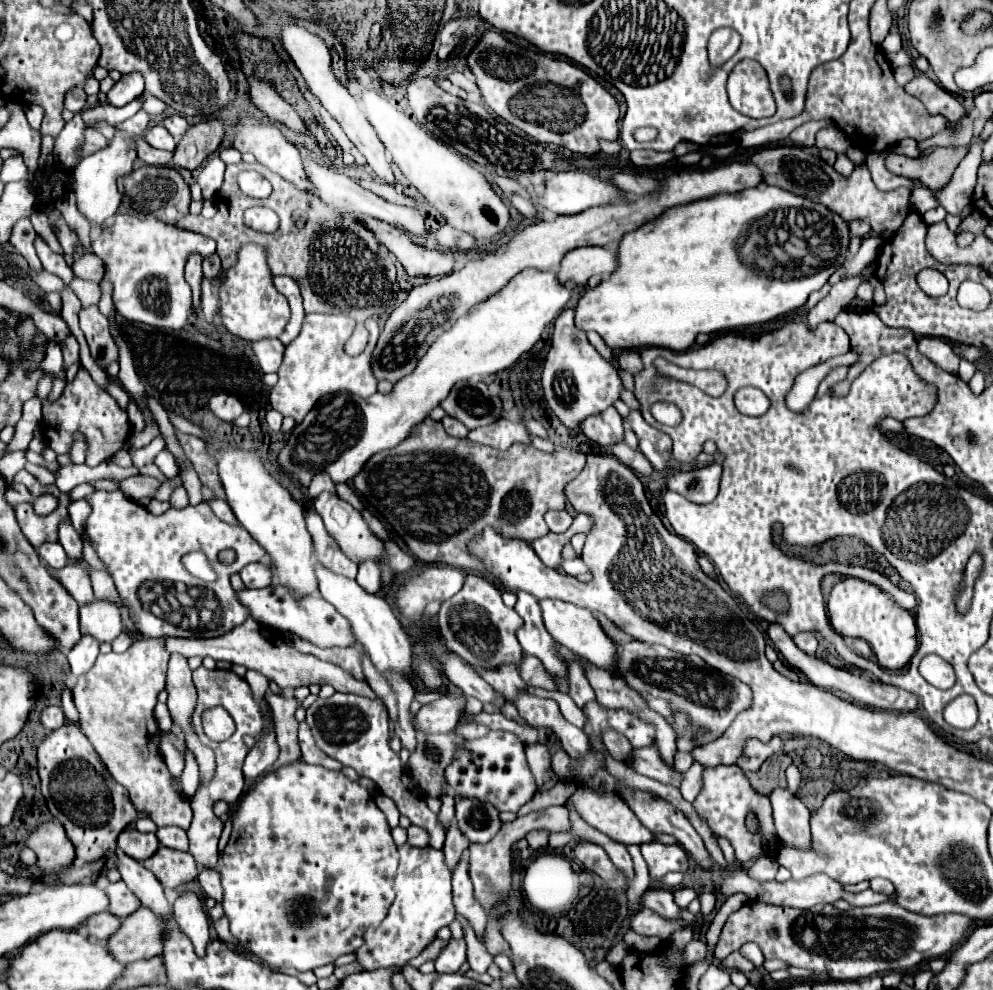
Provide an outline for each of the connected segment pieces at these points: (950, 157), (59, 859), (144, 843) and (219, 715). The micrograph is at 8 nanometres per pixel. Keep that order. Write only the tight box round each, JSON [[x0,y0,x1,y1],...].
[[886,146,968,192],[26,822,74,874],[118,828,160,862],[202,706,234,742]]

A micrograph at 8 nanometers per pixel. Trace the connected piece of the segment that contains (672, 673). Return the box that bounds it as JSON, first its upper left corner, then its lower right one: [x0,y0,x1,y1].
[614,640,752,746]

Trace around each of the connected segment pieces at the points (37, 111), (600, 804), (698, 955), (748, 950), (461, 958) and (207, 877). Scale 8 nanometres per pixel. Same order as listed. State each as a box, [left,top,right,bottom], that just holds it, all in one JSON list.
[[24,104,44,130],[570,788,656,844],[686,940,706,966],[740,944,764,966],[436,938,466,972],[198,868,222,904]]

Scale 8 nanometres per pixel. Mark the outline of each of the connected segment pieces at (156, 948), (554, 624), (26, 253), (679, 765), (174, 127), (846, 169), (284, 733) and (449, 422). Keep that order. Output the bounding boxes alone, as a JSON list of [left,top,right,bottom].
[[108,906,166,964],[540,600,614,668],[10,218,42,272],[674,752,692,774],[162,116,190,140],[834,152,854,176],[264,694,300,768],[442,416,468,438]]

